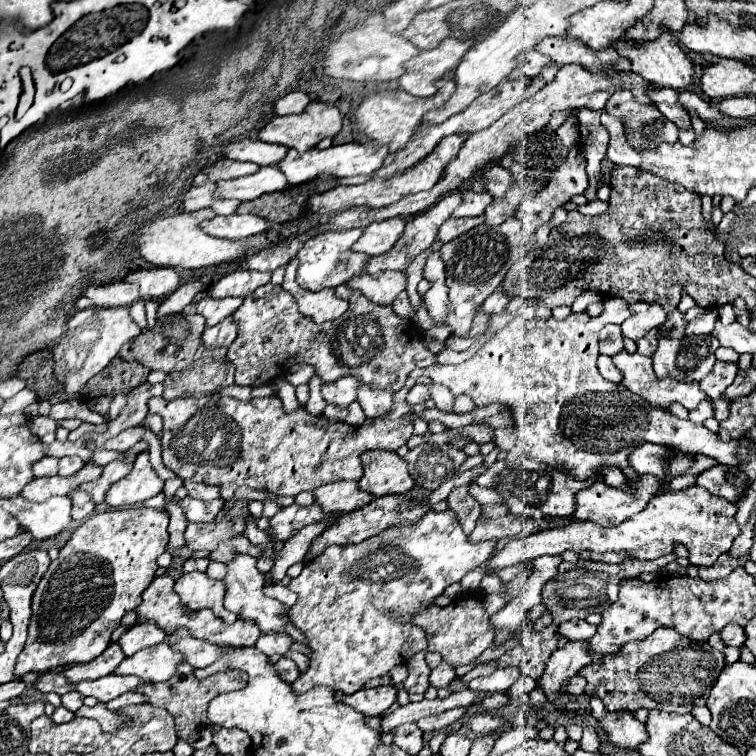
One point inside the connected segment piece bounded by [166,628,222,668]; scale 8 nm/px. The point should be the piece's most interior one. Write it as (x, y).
(197, 653)

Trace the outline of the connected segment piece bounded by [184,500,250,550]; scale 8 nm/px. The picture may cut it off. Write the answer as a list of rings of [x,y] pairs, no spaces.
[[[238,500],[232,510],[222,510],[216,516],[216,522],[208,524],[188,524],[186,538],[190,550],[216,550],[218,542],[230,540],[236,534],[242,534],[246,528],[248,502]]]

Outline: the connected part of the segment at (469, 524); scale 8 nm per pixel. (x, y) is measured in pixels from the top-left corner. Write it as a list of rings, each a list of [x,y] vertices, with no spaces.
[[[468,486],[454,488],[448,496],[448,510],[454,512],[460,526],[464,528],[464,534],[470,534],[480,518],[480,504],[478,500],[468,492]]]

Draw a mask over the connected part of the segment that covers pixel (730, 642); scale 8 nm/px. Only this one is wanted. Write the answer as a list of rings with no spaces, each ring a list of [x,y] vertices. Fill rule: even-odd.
[[[728,624],[728,626],[724,626],[720,636],[722,636],[726,646],[742,646],[746,642],[746,632],[744,632],[744,628],[740,624]]]

